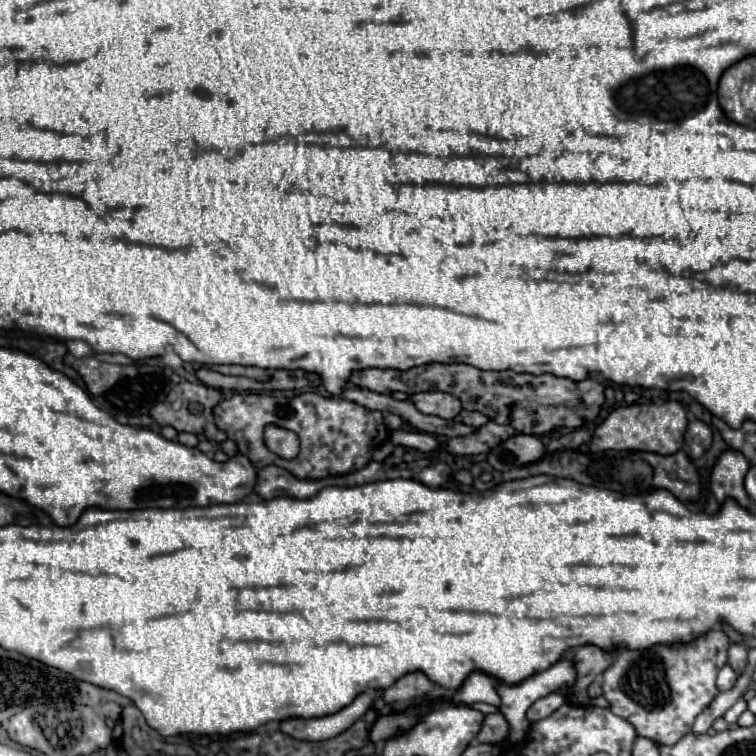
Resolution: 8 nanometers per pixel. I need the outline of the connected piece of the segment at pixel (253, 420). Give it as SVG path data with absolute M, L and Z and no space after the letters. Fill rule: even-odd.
M252 392L234 394L232 398L216 406L214 418L216 418L216 426L224 430L228 438L234 438L238 442L240 452L248 454L256 468L276 464L292 472L296 478L326 478L326 476L360 470L370 462L374 446L382 444L388 438L388 428L384 424L382 412L376 412L376 410L368 412L368 410L362 410L362 406L354 406L354 402L348 402L344 398L320 396L316 392L302 392L290 398L288 396L278 398L270 394L252 394ZM270 422L282 428L288 428L300 436L300 452L296 458L284 460L264 446L262 430Z

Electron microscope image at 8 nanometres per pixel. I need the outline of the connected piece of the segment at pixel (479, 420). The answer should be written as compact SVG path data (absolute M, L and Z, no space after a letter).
M462 410L462 412L458 414L458 420L464 422L464 424L468 424L468 426L474 426L474 428L480 428L480 426L484 426L484 424L488 422L488 418L486 418L484 414L470 412L470 410Z

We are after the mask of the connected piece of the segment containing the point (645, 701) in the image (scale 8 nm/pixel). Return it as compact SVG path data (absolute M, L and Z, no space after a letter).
M712 629L690 642L682 644L656 644L648 650L622 648L612 666L604 672L604 696L610 702L610 710L628 720L638 736L646 736L656 744L674 744L682 736L690 734L696 716L716 698L716 674L726 664L730 641L722 630Z

